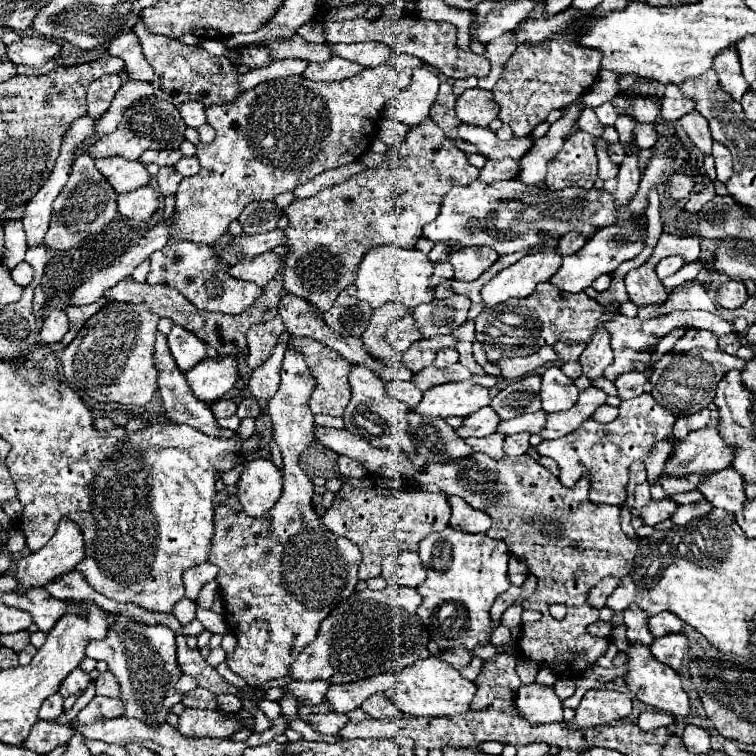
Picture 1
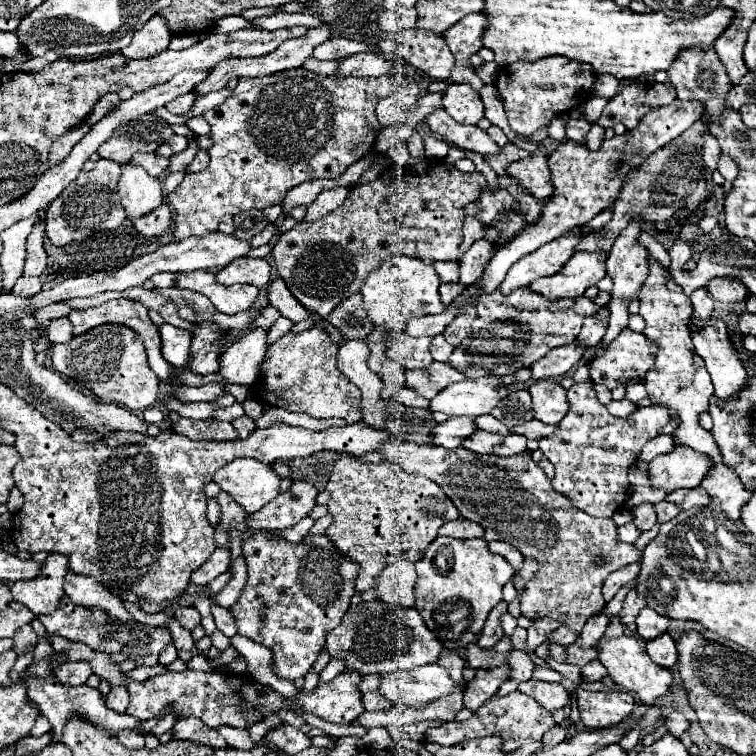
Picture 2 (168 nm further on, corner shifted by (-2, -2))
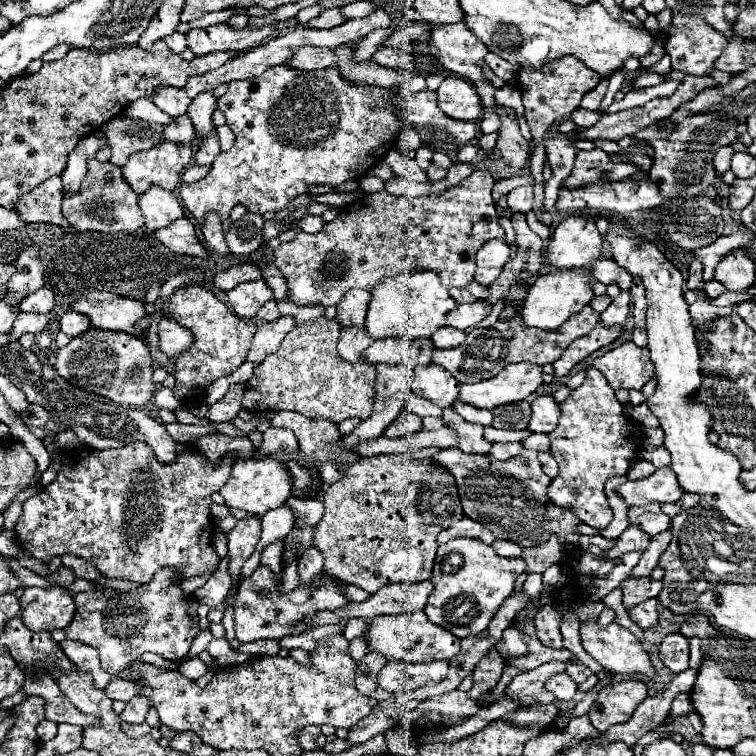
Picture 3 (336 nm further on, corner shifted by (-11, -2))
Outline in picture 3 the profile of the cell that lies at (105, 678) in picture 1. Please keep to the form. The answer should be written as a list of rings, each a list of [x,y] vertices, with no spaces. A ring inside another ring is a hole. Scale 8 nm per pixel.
[[[135,696],[133,700],[129,700],[125,704],[125,710],[119,714],[119,718],[123,722],[129,722],[129,724],[143,724],[147,710],[149,710],[147,700],[143,700],[141,696]]]

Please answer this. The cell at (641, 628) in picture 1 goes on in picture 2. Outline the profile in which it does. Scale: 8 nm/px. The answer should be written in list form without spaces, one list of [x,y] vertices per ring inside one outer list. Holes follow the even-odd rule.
[[[630,590],[628,596],[626,596],[626,600],[624,600],[624,606],[622,606],[622,610],[620,610],[620,618],[622,618],[622,622],[626,624],[626,628],[628,628],[630,632],[636,632],[634,620],[636,620],[638,612],[640,612],[644,606],[646,606],[644,596],[638,594],[636,590]]]

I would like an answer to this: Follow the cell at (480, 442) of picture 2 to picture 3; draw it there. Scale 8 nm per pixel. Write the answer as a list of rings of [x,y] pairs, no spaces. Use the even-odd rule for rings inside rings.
[[[453,406],[443,410],[443,420],[445,420],[445,424],[451,424],[455,428],[455,432],[459,432],[459,444],[457,444],[459,450],[473,452],[473,454],[487,454],[491,450],[493,444],[483,436],[483,426],[463,420],[455,412]]]

